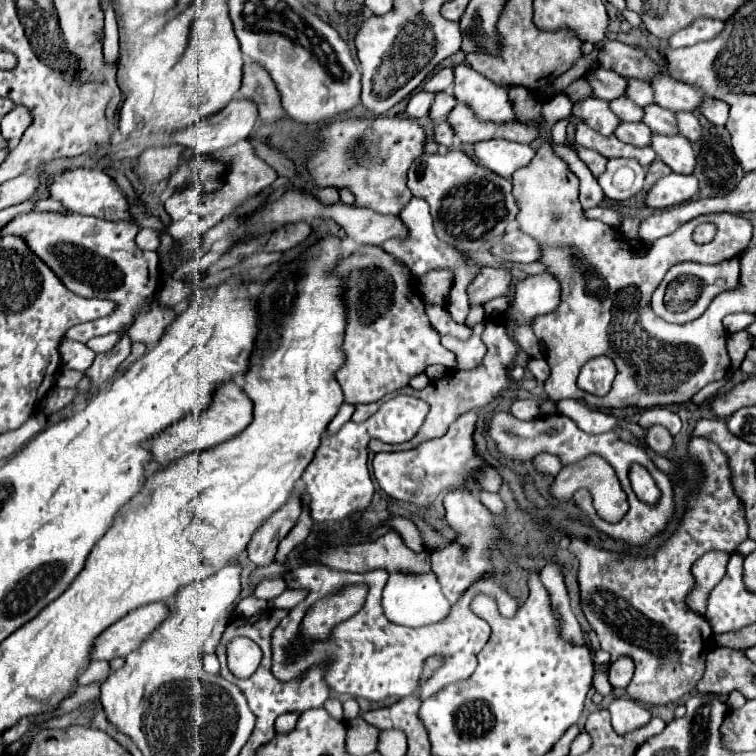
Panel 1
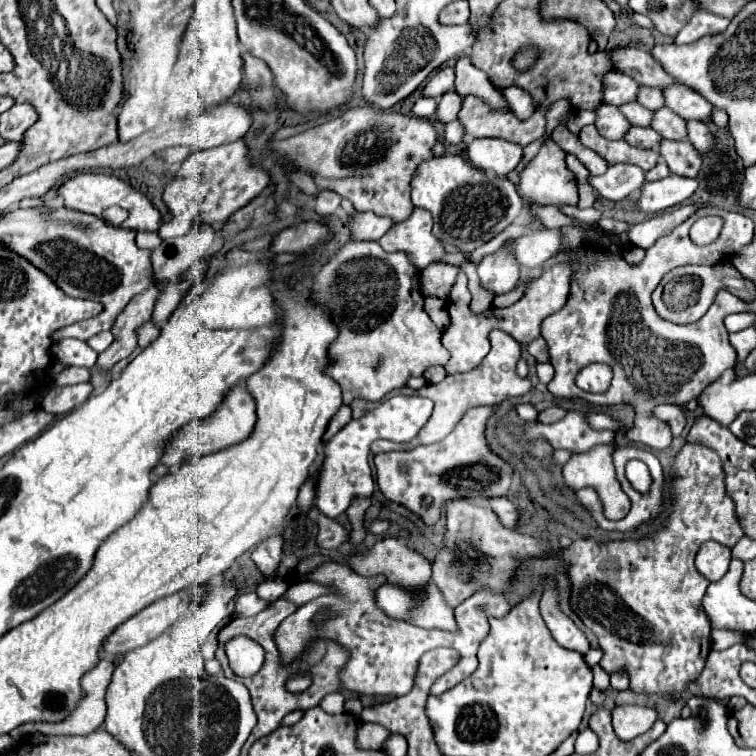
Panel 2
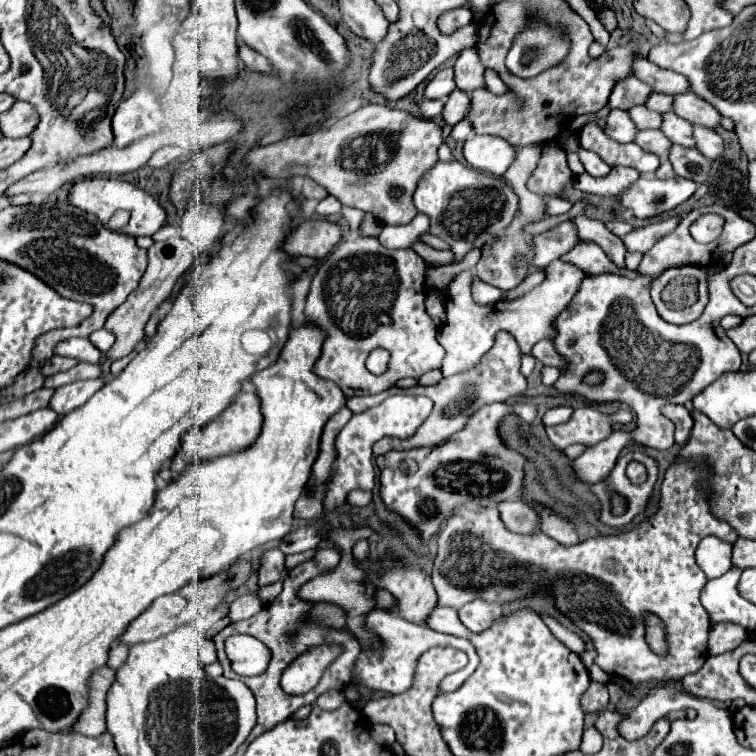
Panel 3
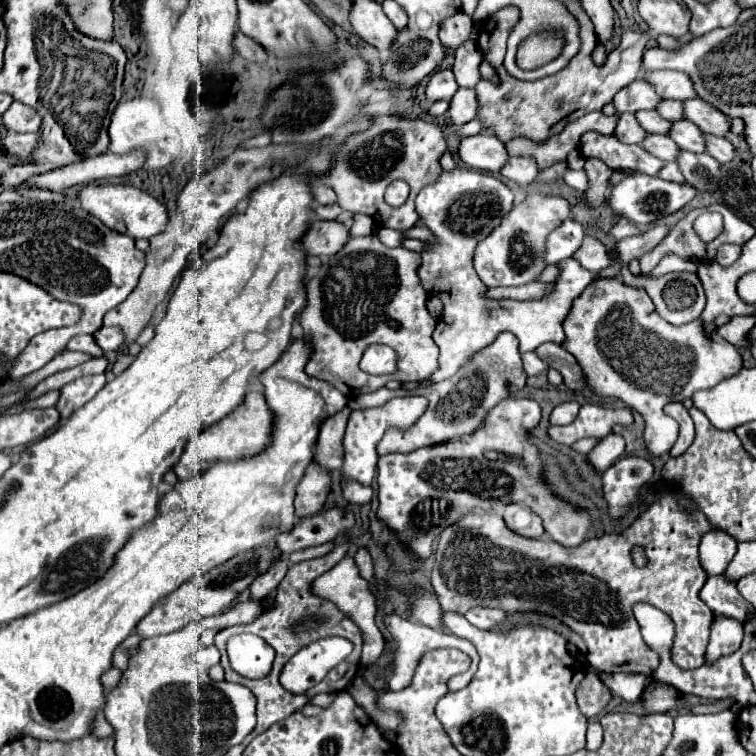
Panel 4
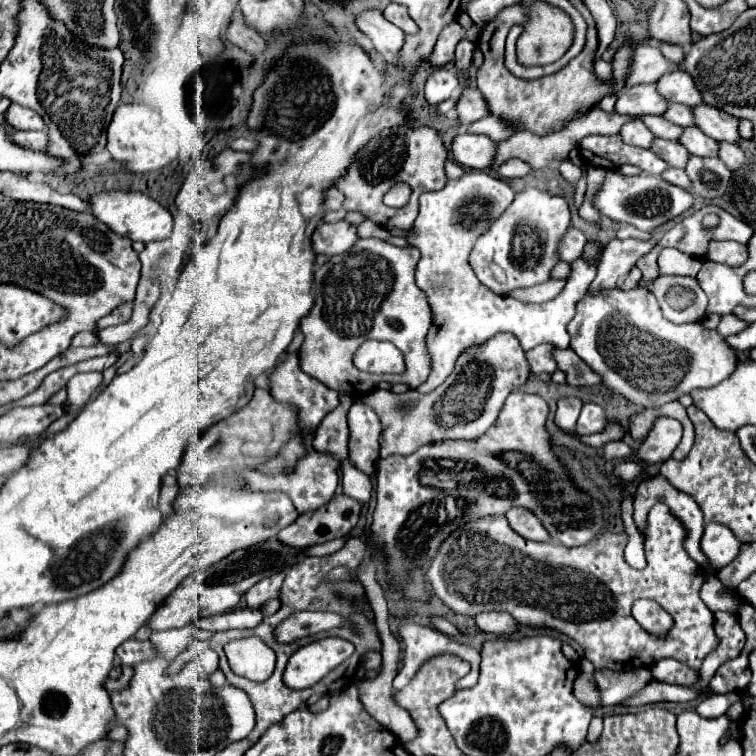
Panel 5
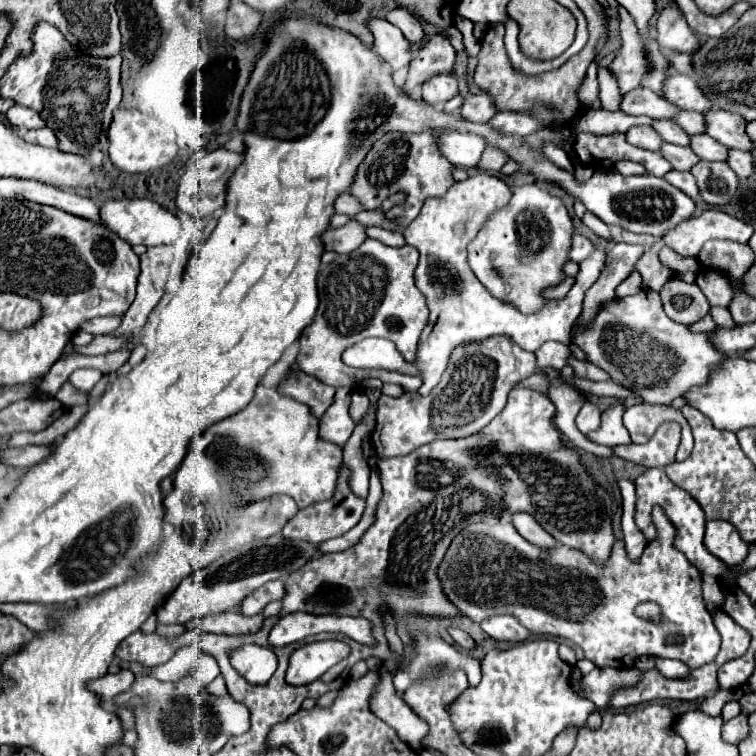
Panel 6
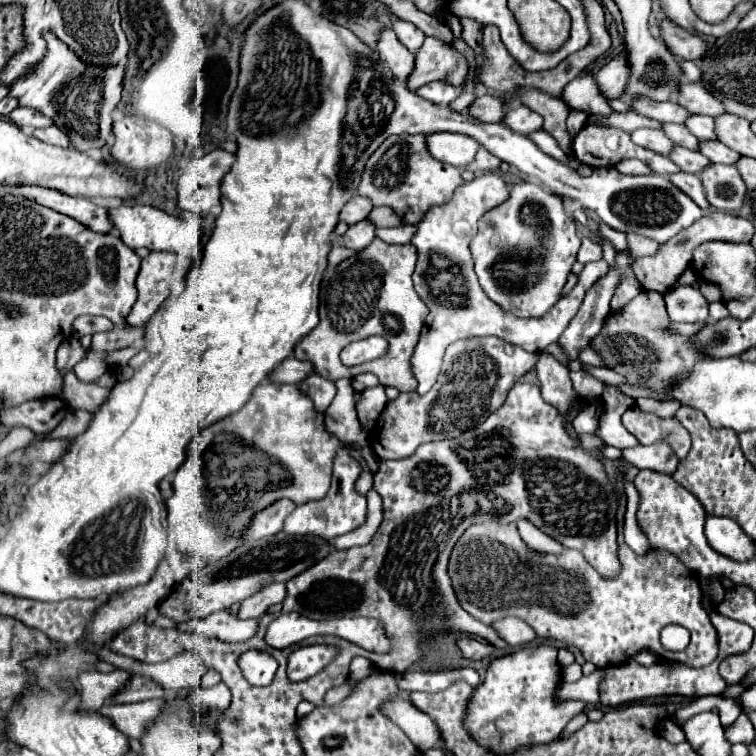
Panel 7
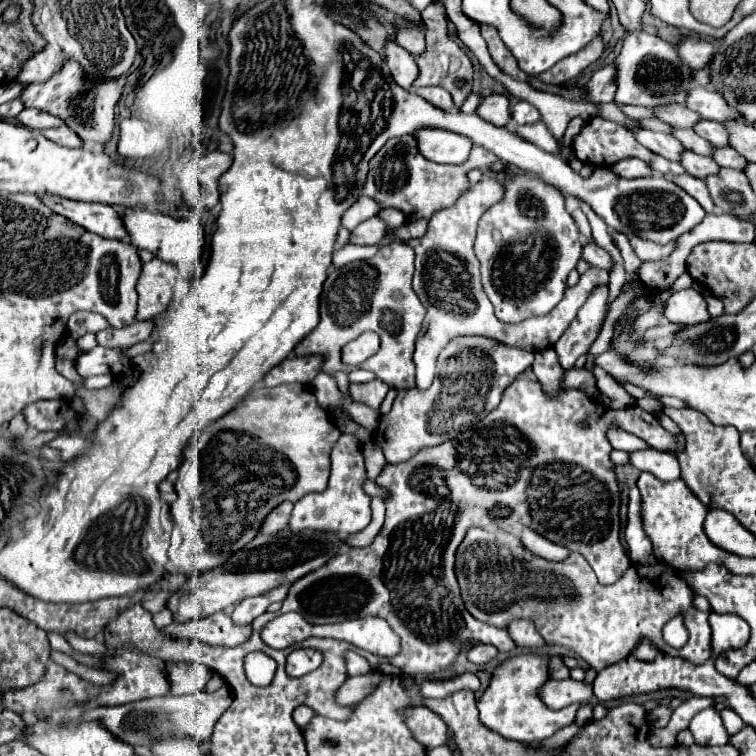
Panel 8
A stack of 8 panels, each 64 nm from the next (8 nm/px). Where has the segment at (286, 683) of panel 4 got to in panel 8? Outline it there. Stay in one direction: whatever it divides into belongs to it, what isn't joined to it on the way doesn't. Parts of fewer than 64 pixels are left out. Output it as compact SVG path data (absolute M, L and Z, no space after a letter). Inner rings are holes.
M298 648L288 654L286 674L292 678L300 678L300 676L314 672L322 662L324 662L322 652L318 652L314 648Z

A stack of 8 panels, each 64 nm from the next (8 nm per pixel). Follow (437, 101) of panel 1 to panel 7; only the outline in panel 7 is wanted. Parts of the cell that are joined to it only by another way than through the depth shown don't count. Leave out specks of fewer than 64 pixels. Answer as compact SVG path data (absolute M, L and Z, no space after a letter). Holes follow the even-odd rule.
M480 96L476 98L470 108L468 108L468 114L472 114L472 118L476 120L482 120L482 122L500 122L502 116L504 116L504 100L498 98L498 96Z

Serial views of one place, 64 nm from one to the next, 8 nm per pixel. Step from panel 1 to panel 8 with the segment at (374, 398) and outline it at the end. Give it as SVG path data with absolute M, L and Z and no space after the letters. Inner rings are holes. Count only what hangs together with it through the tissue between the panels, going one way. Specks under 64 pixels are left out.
M402 242L386 244L370 260L356 260L328 274L320 296L320 324L294 348L294 354L320 354L324 358L322 372L330 376L340 370L352 372L354 368L364 368L396 390L412 390L416 386L412 362L414 342L426 314L424 304L412 290L412 274L414 250ZM366 330L374 330L380 336L382 344L378 354L358 366L342 364L342 344L352 342Z

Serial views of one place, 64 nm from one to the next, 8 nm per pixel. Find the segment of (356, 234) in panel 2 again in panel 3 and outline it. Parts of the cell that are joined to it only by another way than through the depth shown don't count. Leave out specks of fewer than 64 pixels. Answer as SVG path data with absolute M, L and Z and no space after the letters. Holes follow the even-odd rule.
M366 214L362 224L360 224L360 236L380 236L382 228L384 228L384 222L380 222L372 214Z

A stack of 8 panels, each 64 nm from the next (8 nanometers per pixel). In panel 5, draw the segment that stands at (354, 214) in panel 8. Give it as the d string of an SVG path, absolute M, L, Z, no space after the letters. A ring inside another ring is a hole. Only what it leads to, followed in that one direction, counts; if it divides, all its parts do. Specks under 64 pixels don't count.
M328 188L324 206L326 206L326 210L338 210L338 208L342 208L342 200L344 200L342 192L338 192L336 188Z

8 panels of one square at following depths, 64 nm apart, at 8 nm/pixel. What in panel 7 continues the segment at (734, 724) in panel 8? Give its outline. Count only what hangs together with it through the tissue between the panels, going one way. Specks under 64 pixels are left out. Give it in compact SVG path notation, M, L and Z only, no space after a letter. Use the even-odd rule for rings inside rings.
M718 696L718 714L720 714L720 720L722 720L722 726L726 728L728 724L732 724L732 720L736 720L736 716L740 716L740 704L736 698L724 698L724 696Z

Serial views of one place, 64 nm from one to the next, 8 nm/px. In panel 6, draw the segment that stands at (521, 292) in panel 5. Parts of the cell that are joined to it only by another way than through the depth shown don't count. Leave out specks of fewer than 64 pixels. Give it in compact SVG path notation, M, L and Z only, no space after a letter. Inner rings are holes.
M564 278L560 284L556 284L556 286L548 286L544 292L542 292L542 296L546 298L546 300L556 300L556 298L562 298L562 296L566 296L566 292L568 292L568 288L574 284L574 278Z

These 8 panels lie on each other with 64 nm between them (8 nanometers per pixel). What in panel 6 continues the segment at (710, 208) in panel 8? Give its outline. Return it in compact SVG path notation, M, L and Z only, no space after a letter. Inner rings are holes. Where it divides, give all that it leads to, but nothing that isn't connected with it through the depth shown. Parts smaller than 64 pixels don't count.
M670 170L666 176L664 176L672 186L680 188L682 192L686 192L690 198L696 198L698 196L698 188L696 188L696 180L692 178L690 172L678 172L678 170Z

